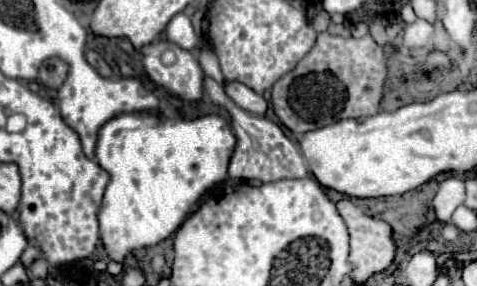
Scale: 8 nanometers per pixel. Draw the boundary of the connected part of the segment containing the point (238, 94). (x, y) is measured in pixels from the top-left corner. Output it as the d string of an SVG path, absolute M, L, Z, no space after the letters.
M227 82L225 92L239 108L243 108L243 110L247 110L251 114L263 116L267 112L267 100L261 94L247 88L245 84L241 84L241 82Z

